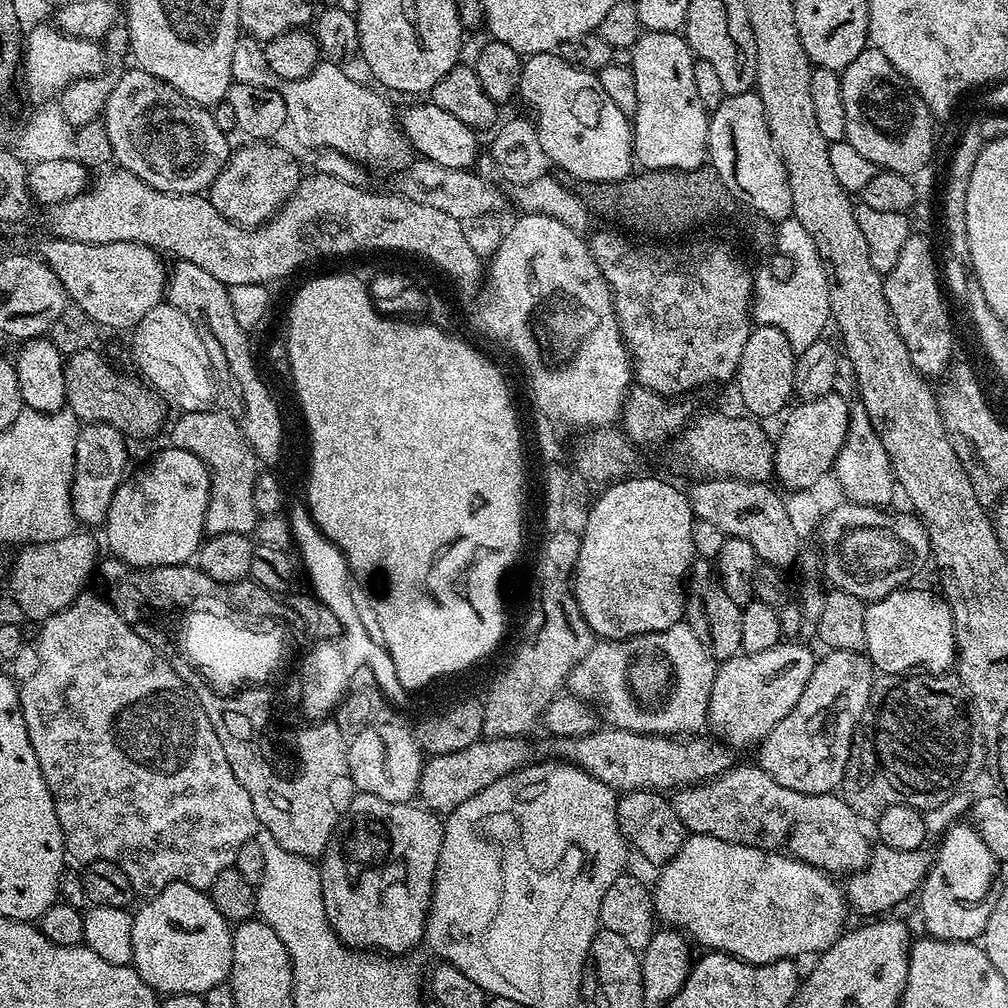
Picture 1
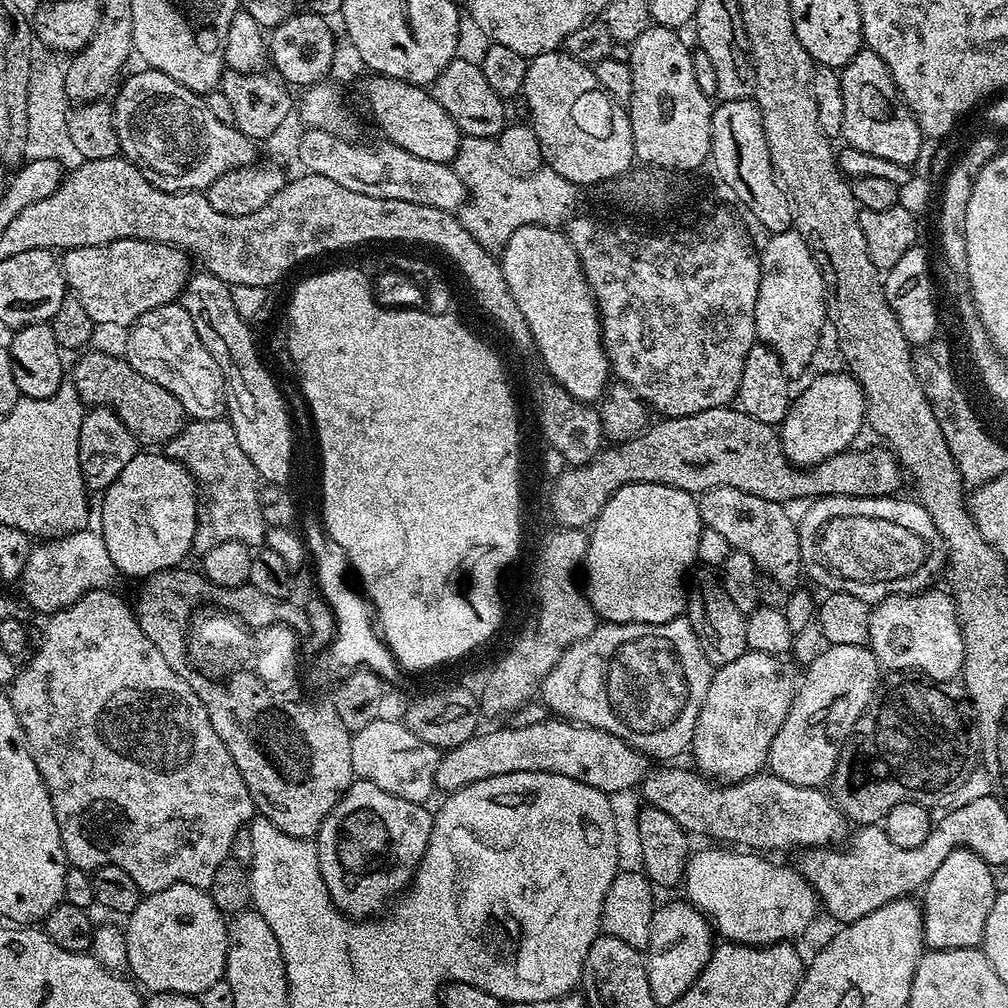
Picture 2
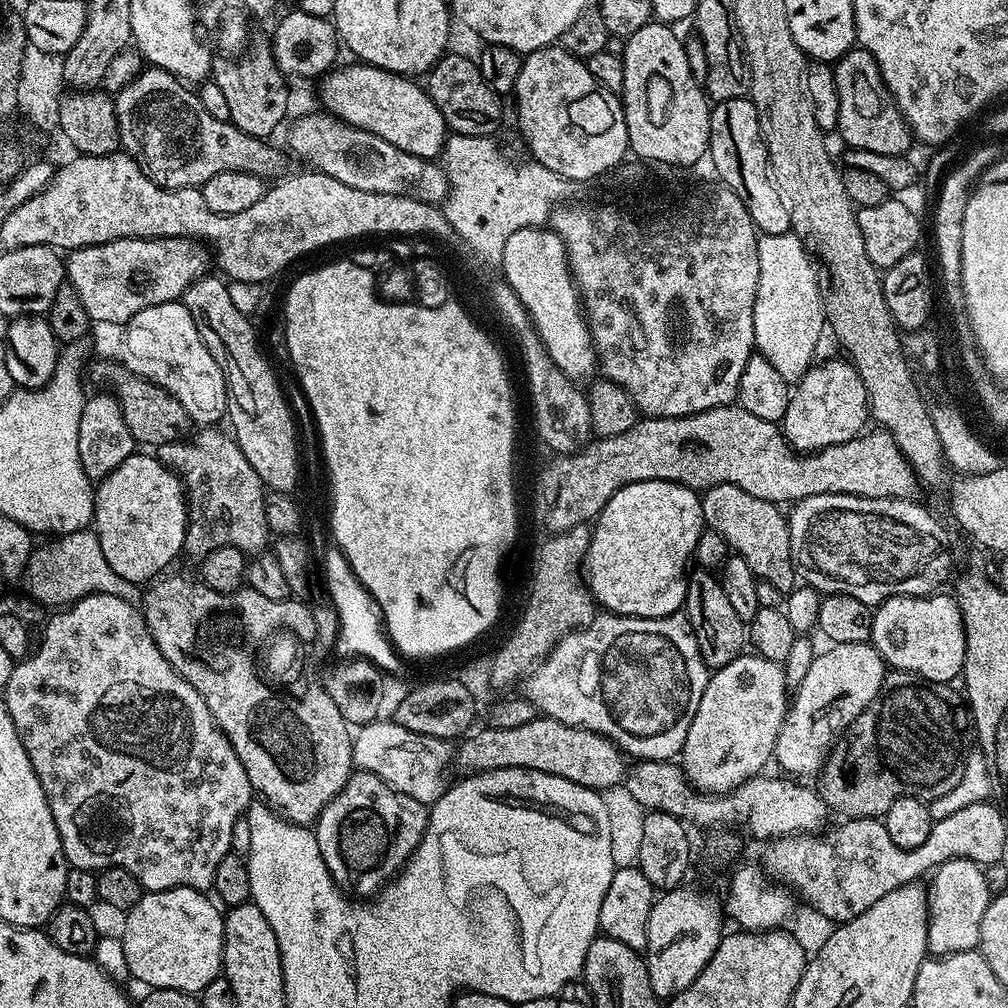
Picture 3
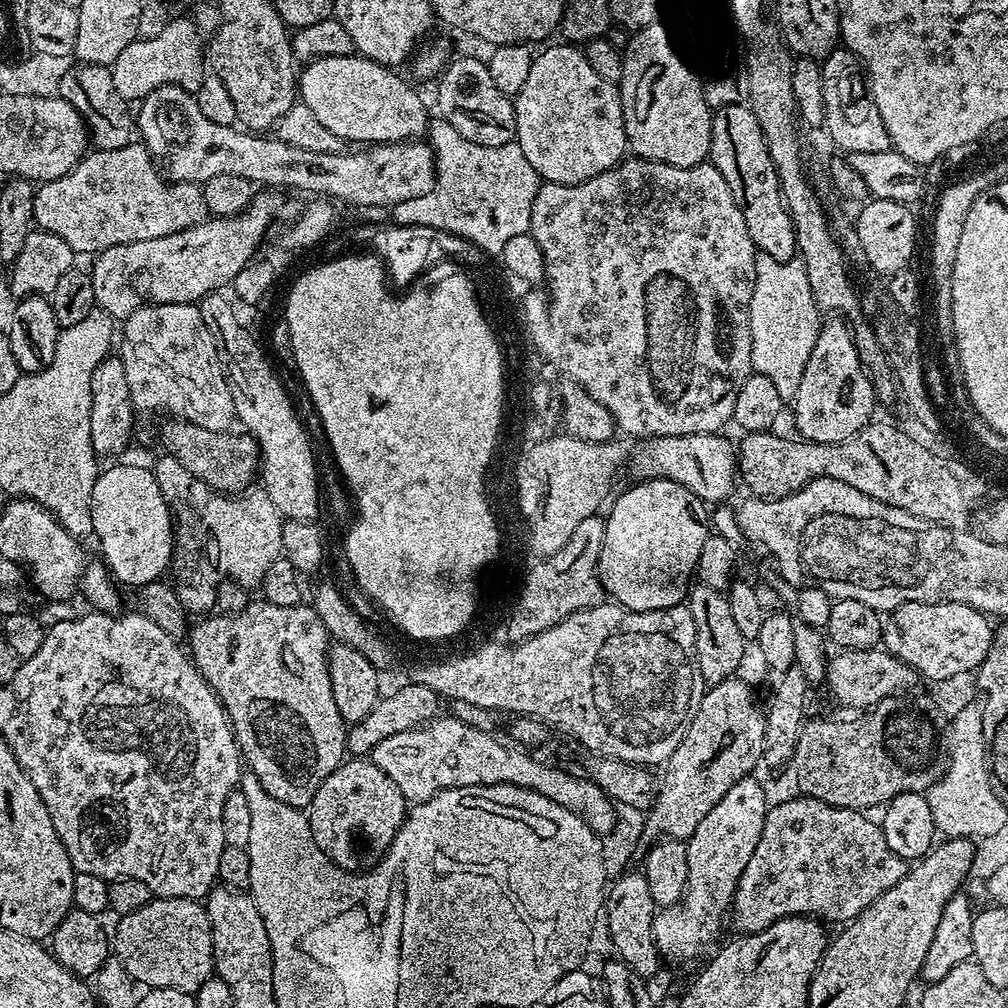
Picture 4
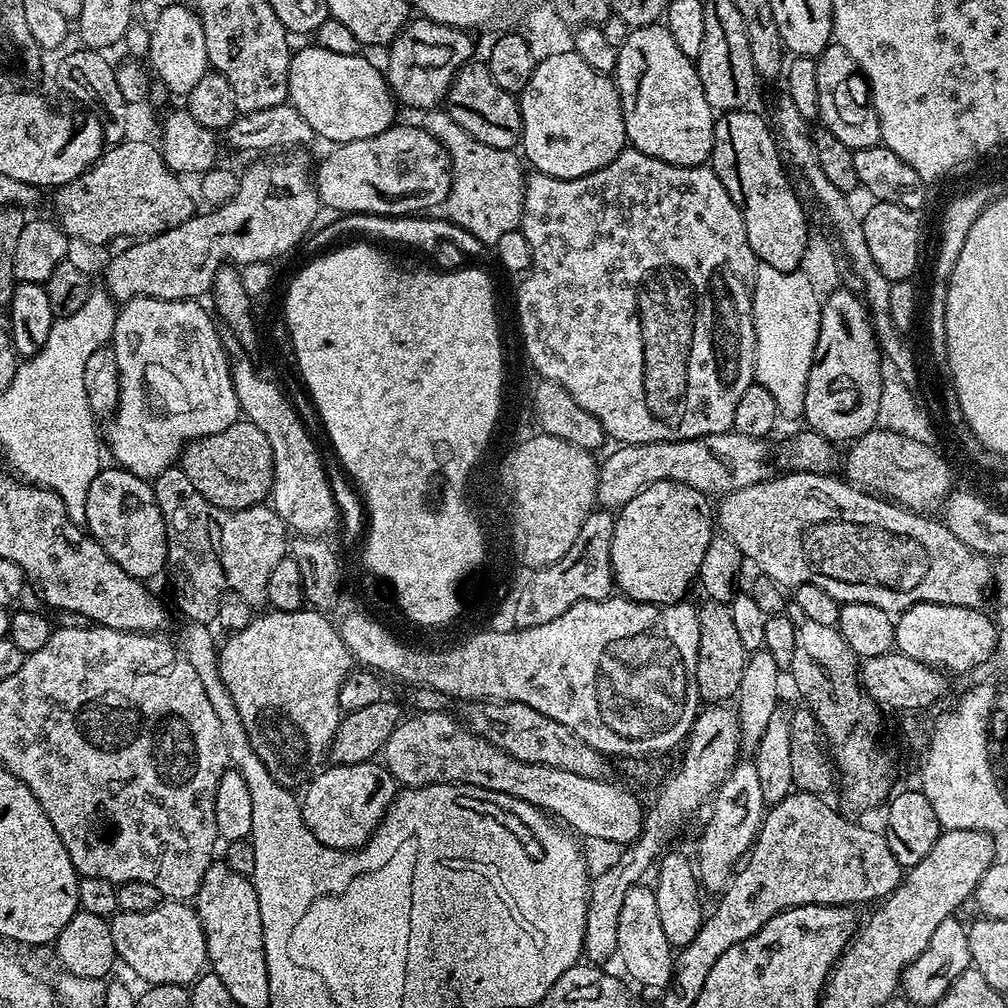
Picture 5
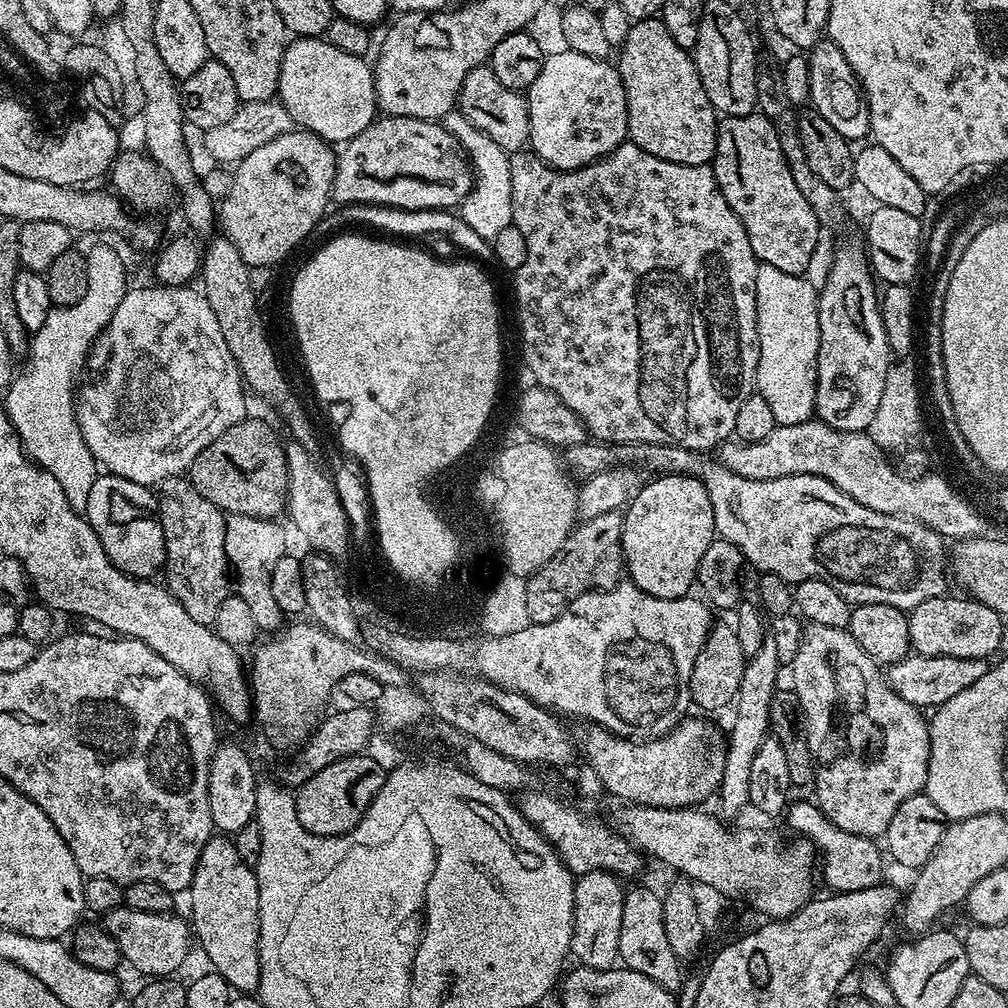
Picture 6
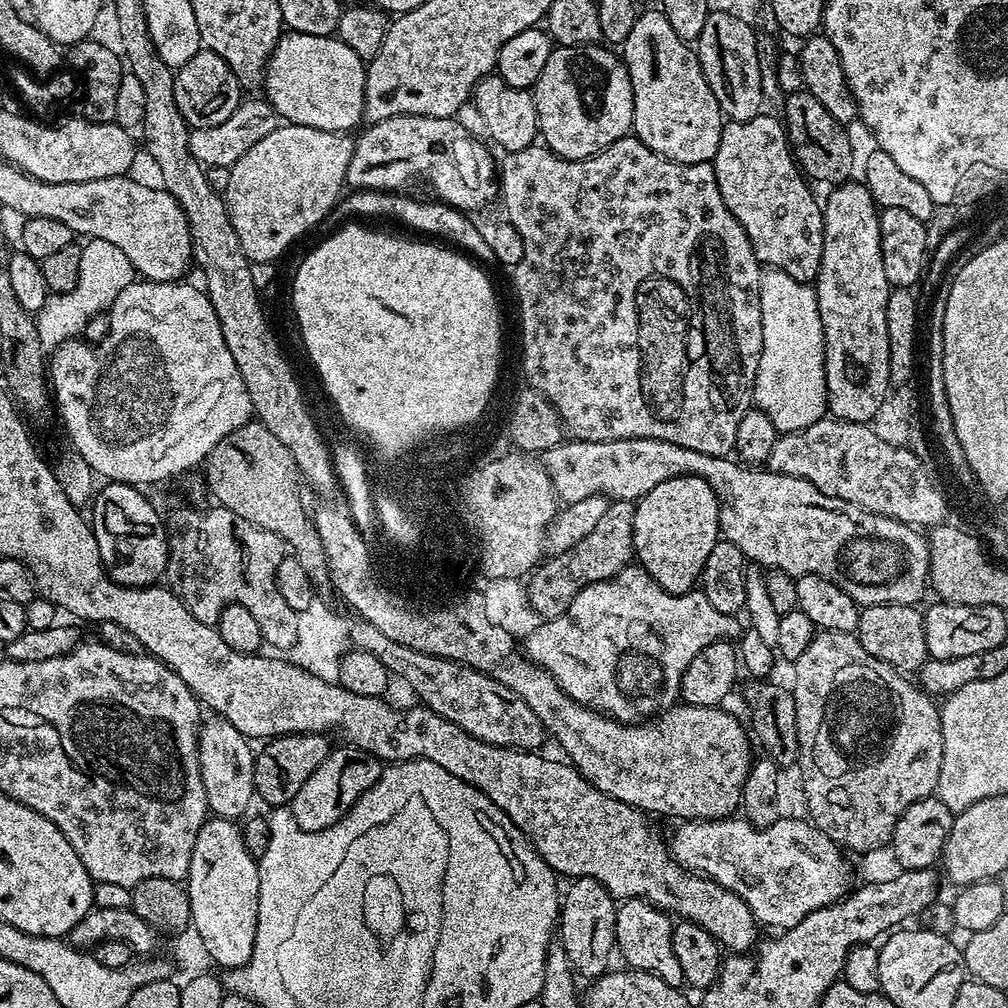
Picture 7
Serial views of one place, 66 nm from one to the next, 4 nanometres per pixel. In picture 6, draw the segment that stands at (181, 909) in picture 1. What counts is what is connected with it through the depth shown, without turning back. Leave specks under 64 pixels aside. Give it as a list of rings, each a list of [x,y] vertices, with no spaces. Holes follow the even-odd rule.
[[[128,905],[112,910],[102,918],[102,926],[119,944],[121,957],[142,974],[150,978],[166,978],[174,974],[184,962],[192,932],[184,921],[173,913],[134,910]]]

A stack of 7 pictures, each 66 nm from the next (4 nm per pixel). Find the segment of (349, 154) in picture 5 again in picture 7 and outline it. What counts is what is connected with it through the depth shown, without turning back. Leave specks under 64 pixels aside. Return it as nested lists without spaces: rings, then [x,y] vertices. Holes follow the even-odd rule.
[[[394,116],[386,118],[385,121],[380,121],[377,124],[367,125],[363,129],[365,132],[361,136],[355,137],[355,144],[353,146],[353,156],[350,158],[347,187],[352,190],[364,189],[366,191],[382,191],[387,190],[404,190],[408,187],[407,184],[411,180],[425,180],[430,187],[433,188],[435,199],[438,201],[444,201],[449,204],[450,207],[459,208],[461,211],[467,214],[475,214],[479,208],[484,208],[493,199],[494,201],[498,196],[498,160],[497,157],[492,157],[493,149],[489,147],[487,143],[481,137],[472,136],[468,133],[462,125],[455,118],[450,117],[426,117],[426,116]]]

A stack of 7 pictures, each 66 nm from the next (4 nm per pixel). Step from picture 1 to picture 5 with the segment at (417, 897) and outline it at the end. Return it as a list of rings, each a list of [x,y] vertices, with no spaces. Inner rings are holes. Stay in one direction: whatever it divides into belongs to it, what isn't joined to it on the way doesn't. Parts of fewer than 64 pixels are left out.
[[[367,760],[357,764],[332,764],[308,781],[303,789],[304,800],[302,796],[299,801],[300,813],[318,842],[347,852],[361,848],[376,833],[397,791],[396,780],[383,763]]]

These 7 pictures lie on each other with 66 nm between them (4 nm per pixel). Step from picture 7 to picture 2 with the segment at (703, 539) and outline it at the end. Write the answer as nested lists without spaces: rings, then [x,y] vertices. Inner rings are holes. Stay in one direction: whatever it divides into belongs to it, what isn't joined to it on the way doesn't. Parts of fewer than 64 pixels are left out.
[[[627,484],[622,486],[615,494],[608,499],[606,506],[596,515],[595,520],[590,525],[588,532],[588,553],[584,555],[582,565],[583,575],[588,575],[588,584],[586,583],[586,595],[592,608],[596,611],[597,617],[601,621],[609,624],[661,624],[677,619],[686,608],[686,580],[684,584],[684,575],[688,572],[691,564],[697,563],[698,538],[704,528],[704,521],[700,519],[700,505],[697,497],[686,490],[678,490],[674,486],[665,484]]]

